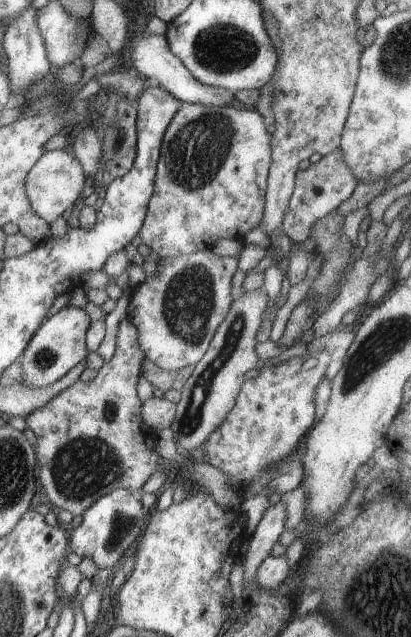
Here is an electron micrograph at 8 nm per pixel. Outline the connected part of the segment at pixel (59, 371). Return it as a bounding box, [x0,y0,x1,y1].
[17,306,91,389]

